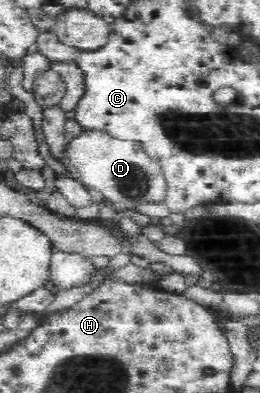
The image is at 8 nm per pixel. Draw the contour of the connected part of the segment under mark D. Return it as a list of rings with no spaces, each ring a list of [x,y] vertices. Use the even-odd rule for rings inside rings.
[[[97,129],[84,130],[66,143],[63,153],[84,185],[100,191],[121,209],[164,201],[166,183],[161,166],[145,153],[139,142],[117,140]]]

